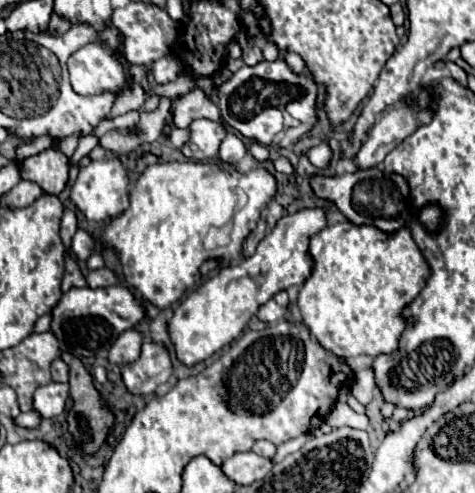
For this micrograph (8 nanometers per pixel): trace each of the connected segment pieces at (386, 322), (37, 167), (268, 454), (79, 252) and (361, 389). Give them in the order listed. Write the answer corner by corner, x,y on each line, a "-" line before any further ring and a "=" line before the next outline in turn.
333,224
311,238
309,254
315,264
297,296
297,304
303,324
319,344
341,358
359,354
375,358
395,352
399,336
407,328
403,308
417,298
431,274
411,238
411,230
385,234
375,226
=
47,148
35,156
25,158
19,164
19,174
23,180
31,180
41,186
45,194
61,194
67,184
69,158
59,148
=
257,440
251,450
255,454
259,454
259,456
265,456
265,458
273,458
275,456
275,446
269,440
=
77,230
71,240
71,250
77,256
77,260
87,260
93,248
95,248
95,240
85,230
=
367,366
367,368
361,368
357,374
355,374
355,382
351,386
351,392
353,396
361,402
361,404
369,404
371,398
373,398
373,390
375,390
375,376
373,376
373,370

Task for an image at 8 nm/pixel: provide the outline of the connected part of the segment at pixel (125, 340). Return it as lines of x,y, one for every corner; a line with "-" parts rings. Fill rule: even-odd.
127,330
115,340
107,358
111,364
117,364
117,366
135,362
141,354
141,344
143,344
141,334
137,330

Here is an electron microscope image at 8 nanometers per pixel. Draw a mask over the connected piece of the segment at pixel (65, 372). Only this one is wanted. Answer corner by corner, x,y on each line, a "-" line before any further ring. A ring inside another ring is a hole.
57,358
51,364
51,378
53,378
53,382
67,382
69,380
69,368
61,358

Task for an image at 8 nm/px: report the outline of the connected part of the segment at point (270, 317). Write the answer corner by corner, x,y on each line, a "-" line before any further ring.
277,292
269,302
265,302
259,312
257,312
257,318
263,320
263,322
277,322
281,320
283,316
287,316
287,306
289,306
289,296
287,292

